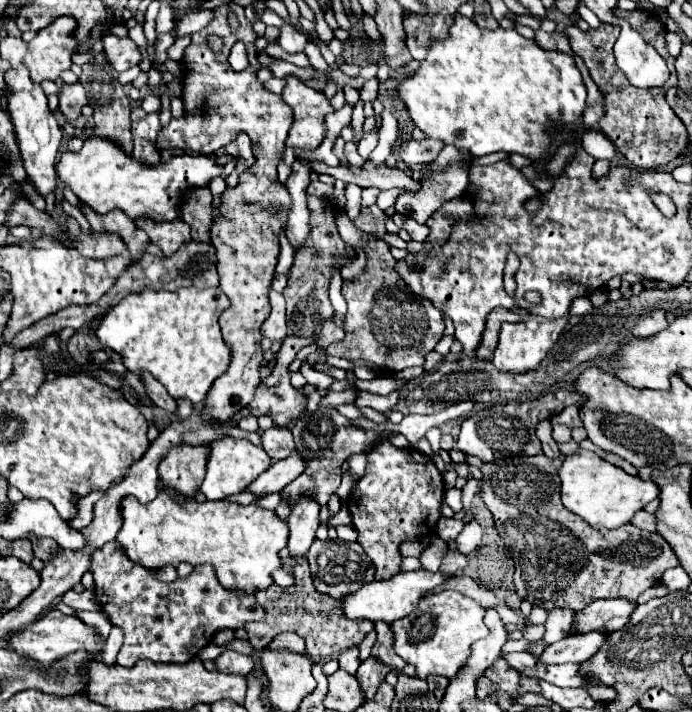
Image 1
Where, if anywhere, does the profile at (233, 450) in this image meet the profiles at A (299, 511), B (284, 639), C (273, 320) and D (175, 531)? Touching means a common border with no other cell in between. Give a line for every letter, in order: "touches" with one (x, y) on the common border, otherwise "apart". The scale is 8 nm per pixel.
A: apart
B: apart
C: apart
D: touches (216, 500)

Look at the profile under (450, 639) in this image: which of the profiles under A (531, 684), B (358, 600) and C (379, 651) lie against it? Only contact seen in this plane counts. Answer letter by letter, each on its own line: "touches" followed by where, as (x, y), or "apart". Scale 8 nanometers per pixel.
A: apart
B: touches (415, 607)
C: touches (392, 647)

